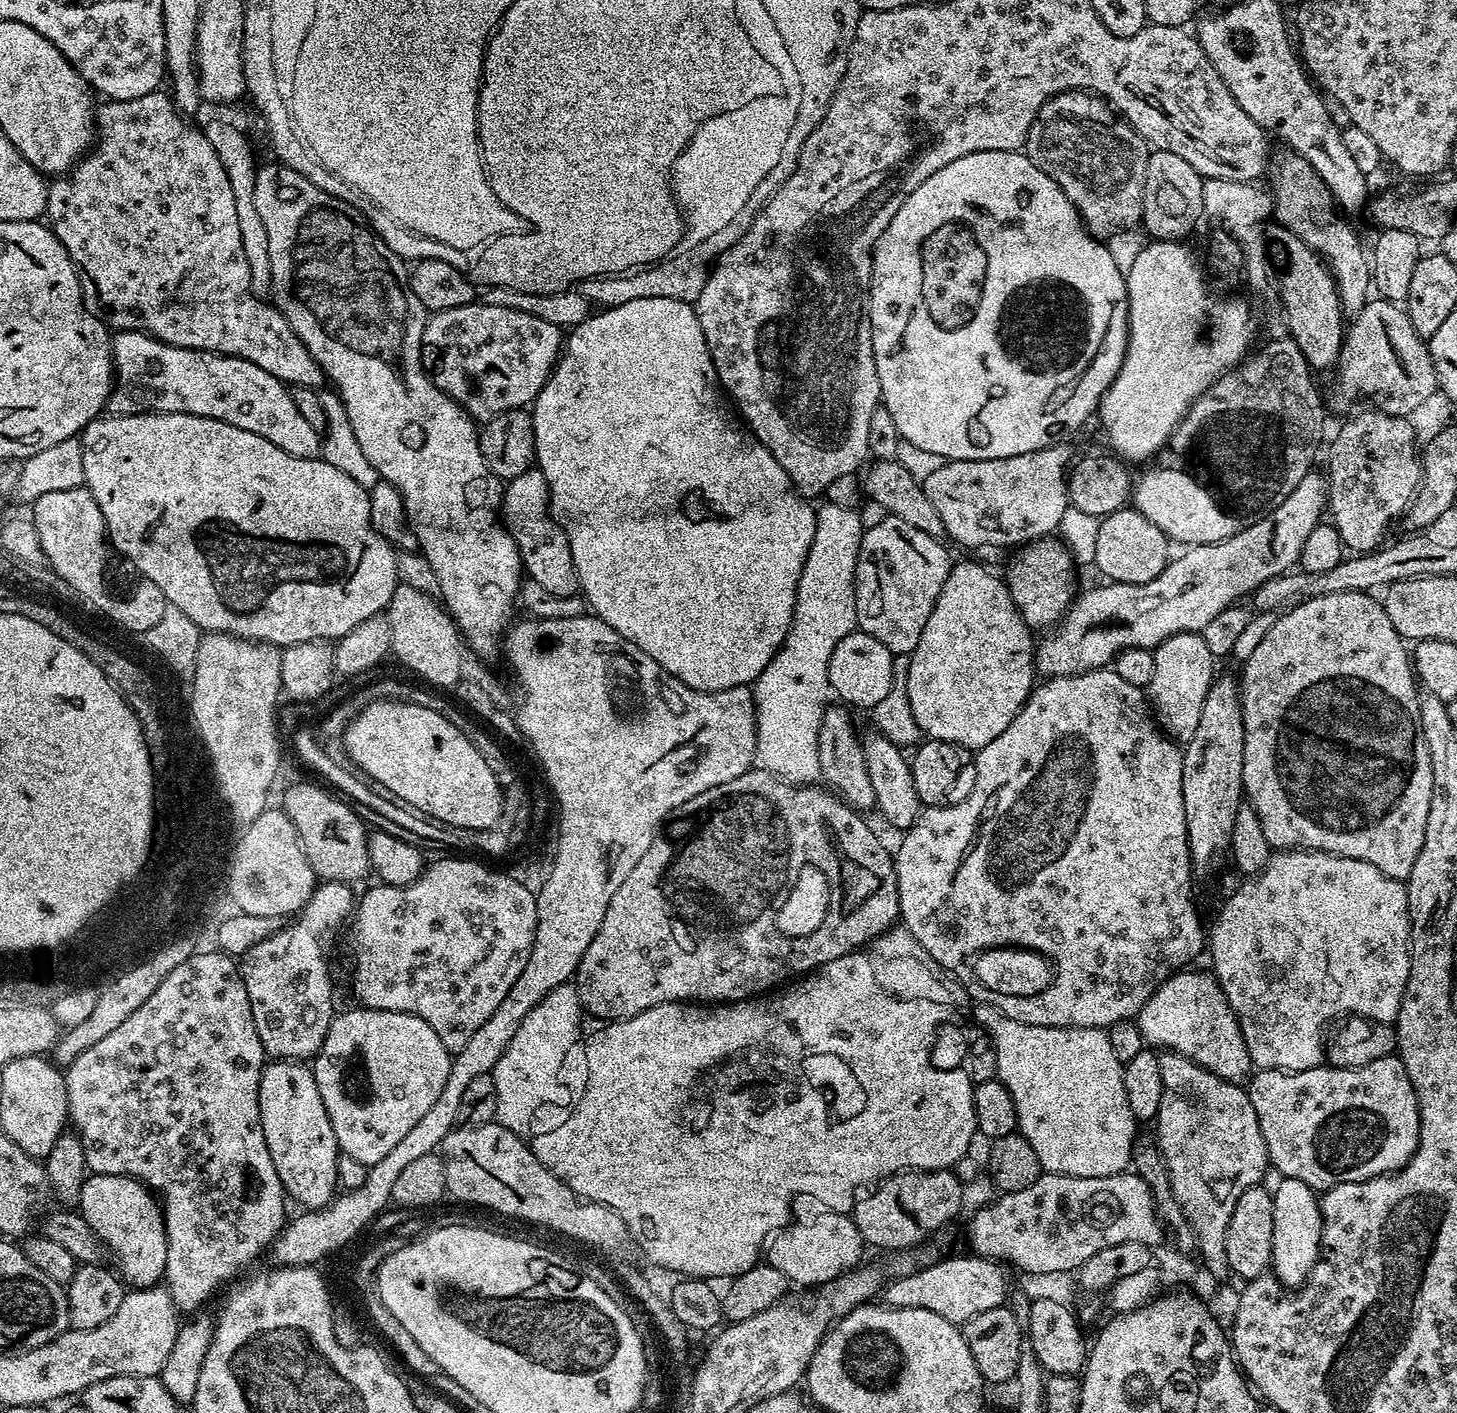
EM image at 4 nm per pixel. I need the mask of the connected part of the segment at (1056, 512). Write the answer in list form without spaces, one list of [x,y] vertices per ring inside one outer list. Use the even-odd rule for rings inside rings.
[[[1061,442],[1051,444],[1049,448],[1043,448],[1037,452],[1030,454],[1018,454],[1010,458],[990,458],[989,460],[949,460],[944,465],[934,470],[934,474],[930,474],[930,478],[922,481],[924,485],[924,493],[926,498],[930,498],[934,510],[938,510],[938,518],[942,518],[942,526],[944,527],[947,539],[957,540],[960,544],[965,544],[968,548],[1004,548],[1007,544],[1016,544],[1015,546],[1023,546],[1030,540],[1038,540],[1048,538],[1058,529],[1059,522],[1062,519],[1062,512],[1069,506],[1068,503],[1068,481],[1066,473],[1073,463],[1074,455],[1067,448],[1067,443]]]

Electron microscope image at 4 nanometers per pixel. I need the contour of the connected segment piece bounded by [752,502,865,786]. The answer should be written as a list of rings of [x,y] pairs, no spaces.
[[[824,502],[816,513],[814,542],[810,554],[806,554],[806,566],[802,566],[802,578],[796,591],[796,605],[792,624],[784,644],[774,658],[762,670],[752,688],[756,699],[756,759],[755,763],[765,772],[772,772],[789,784],[812,786],[821,779],[818,766],[818,726],[822,726],[822,714],[830,703],[830,669],[834,664],[836,647],[842,638],[857,631],[856,623],[856,563],[860,557],[860,543],[864,527],[859,511]]]

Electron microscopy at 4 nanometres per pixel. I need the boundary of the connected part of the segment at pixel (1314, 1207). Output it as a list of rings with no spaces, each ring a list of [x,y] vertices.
[[[1297,1180],[1284,1182],[1280,1193],[1277,1191],[1272,1201],[1274,1202],[1274,1246],[1270,1268],[1285,1288],[1289,1290],[1299,1288],[1320,1256],[1320,1226],[1324,1224],[1324,1220],[1320,1217],[1320,1202],[1313,1188]]]

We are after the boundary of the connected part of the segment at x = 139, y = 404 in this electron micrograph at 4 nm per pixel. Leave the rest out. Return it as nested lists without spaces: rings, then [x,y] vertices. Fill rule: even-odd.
[[[117,331],[112,338],[112,367],[112,393],[108,395],[106,408],[113,416],[133,416],[143,412],[194,414],[214,418],[218,422],[230,422],[230,426],[238,426],[238,430],[250,430],[250,434],[258,434],[258,438],[274,442],[278,450],[286,450],[286,454],[294,454],[294,458],[314,460],[321,455],[321,433],[315,432],[294,407],[294,398],[290,398],[288,393],[289,385],[274,378],[274,374],[266,374],[266,370],[262,370],[262,366],[254,366],[254,362],[246,362],[237,356],[220,356],[217,352],[175,348],[173,344],[163,344],[146,332]]]

